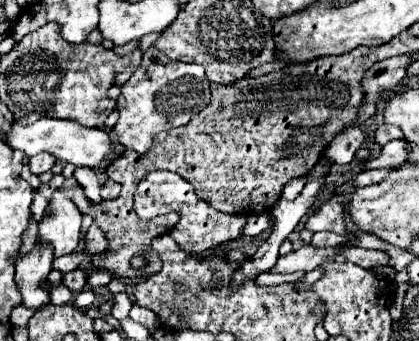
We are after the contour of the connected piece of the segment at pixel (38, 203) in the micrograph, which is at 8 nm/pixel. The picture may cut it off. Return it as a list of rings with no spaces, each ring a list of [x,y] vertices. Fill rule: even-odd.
[[[36,192],[32,202],[32,216],[40,224],[44,220],[44,210],[48,210],[48,198],[44,198],[40,192]]]

